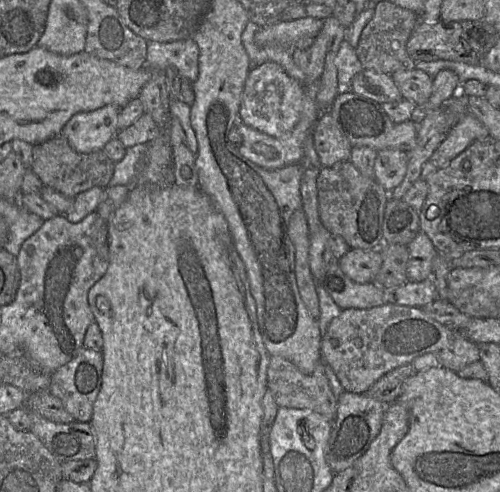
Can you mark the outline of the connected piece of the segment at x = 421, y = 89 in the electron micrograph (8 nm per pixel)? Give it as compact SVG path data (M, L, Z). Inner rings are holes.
M417 68L396 71L392 77L402 97L416 104L418 110L428 102L432 93L433 78L425 71Z

